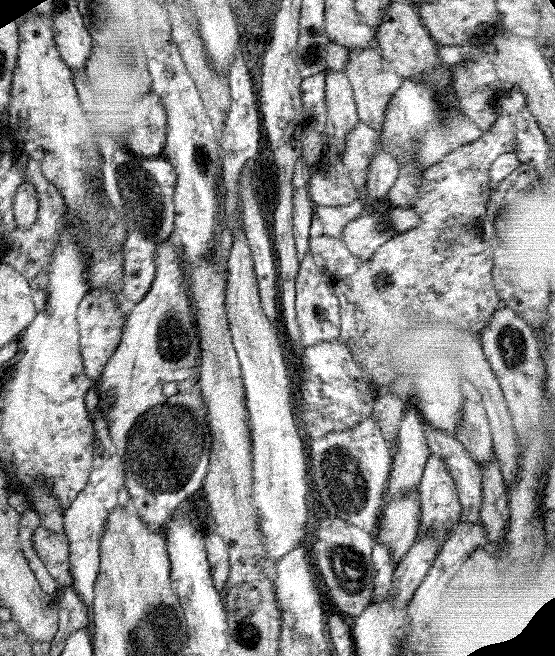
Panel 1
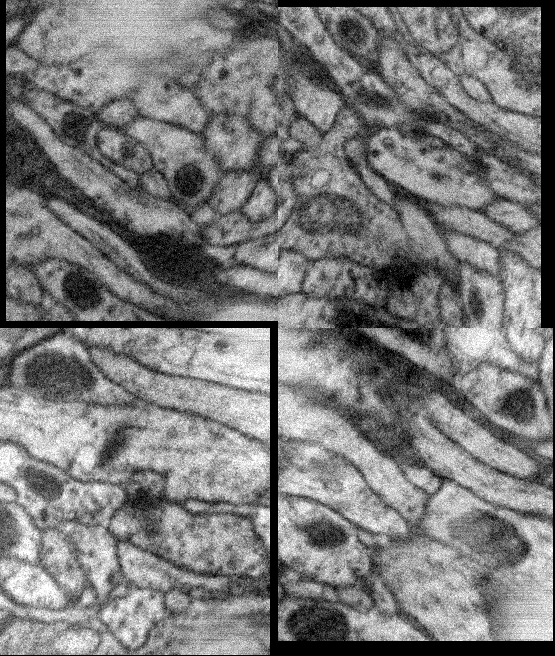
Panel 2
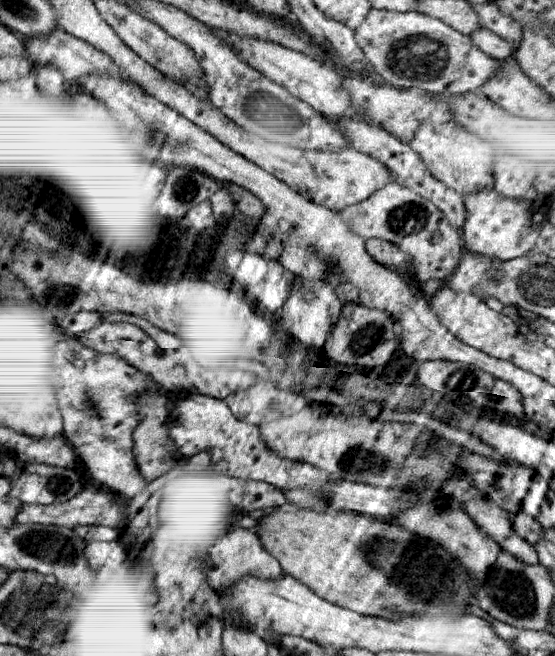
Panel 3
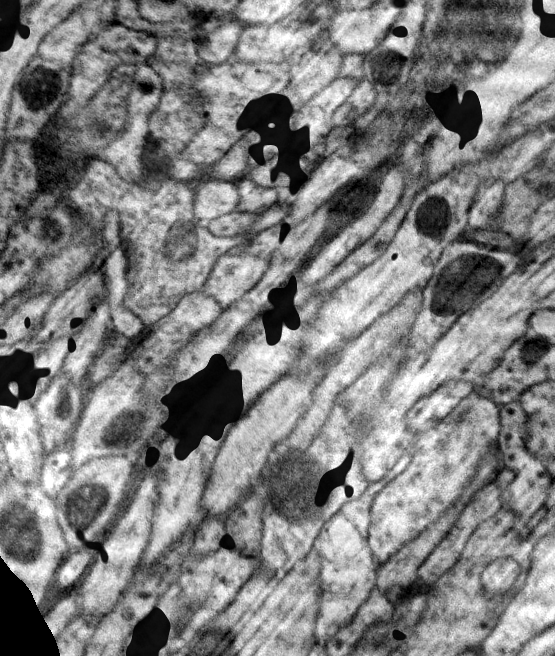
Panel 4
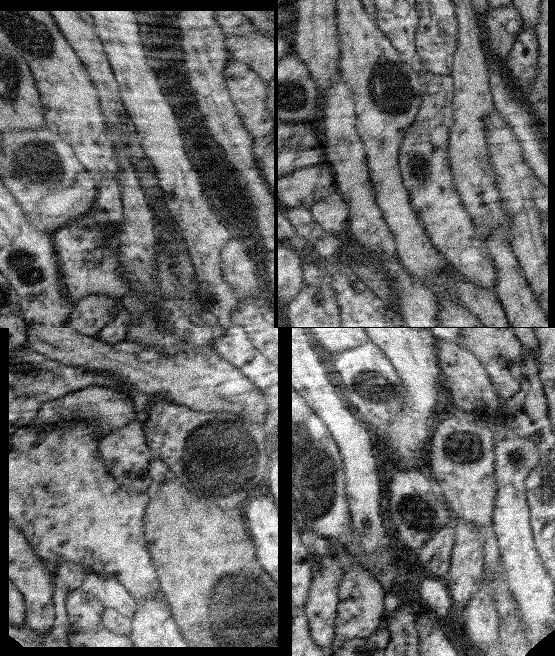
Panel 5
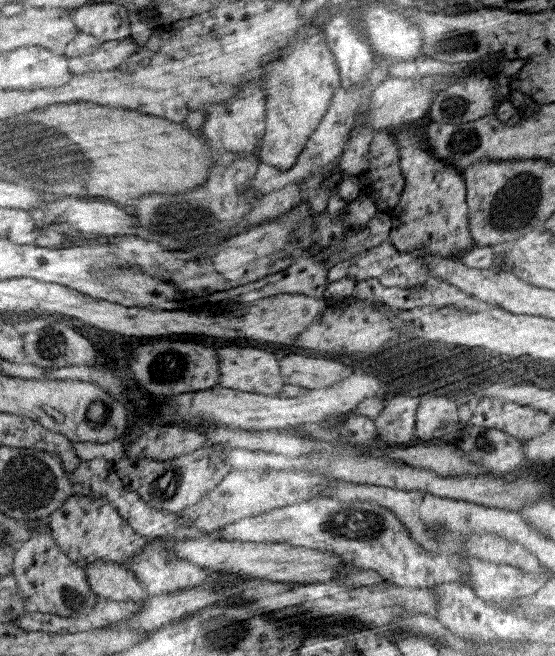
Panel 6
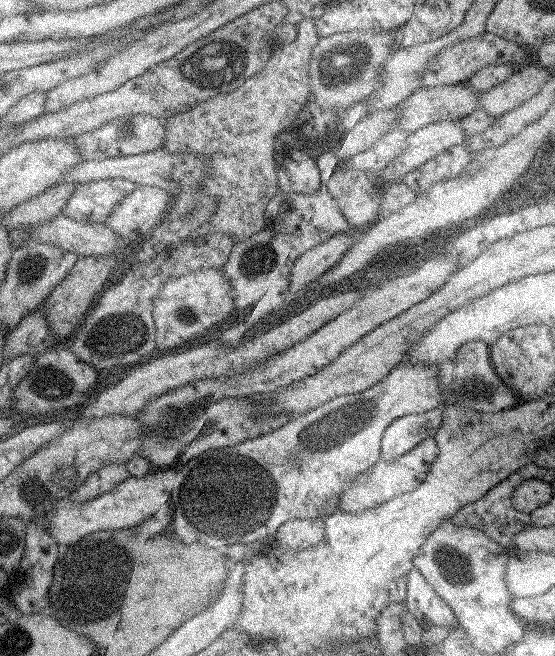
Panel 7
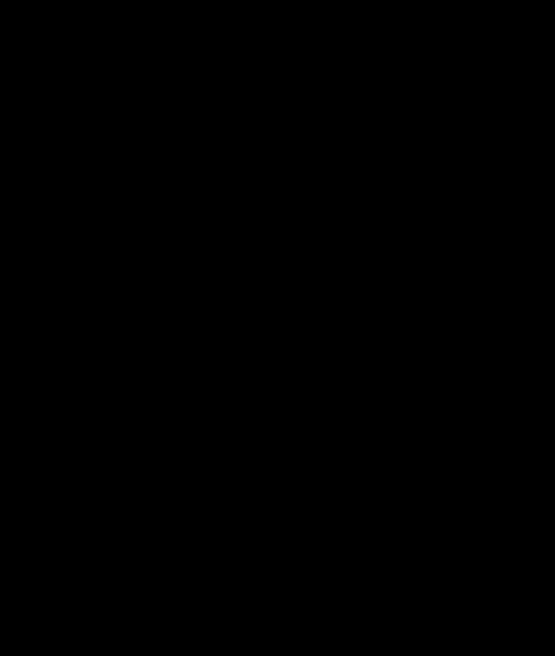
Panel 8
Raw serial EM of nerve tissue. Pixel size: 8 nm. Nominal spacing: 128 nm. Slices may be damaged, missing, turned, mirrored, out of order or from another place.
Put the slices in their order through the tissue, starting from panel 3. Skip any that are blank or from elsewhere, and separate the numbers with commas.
3, 6, 5, 7, 1, 4, 2

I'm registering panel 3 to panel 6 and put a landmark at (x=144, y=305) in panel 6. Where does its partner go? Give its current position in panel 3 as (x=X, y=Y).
(x=380, y=411)

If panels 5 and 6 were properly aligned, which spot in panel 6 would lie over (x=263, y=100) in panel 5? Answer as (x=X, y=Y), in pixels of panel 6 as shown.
(x=496, y=430)

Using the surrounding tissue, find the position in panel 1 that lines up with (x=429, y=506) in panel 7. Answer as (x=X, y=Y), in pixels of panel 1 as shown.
(x=57, y=308)

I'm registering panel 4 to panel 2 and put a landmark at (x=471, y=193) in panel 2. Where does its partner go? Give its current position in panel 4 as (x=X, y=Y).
(x=28, y=294)

